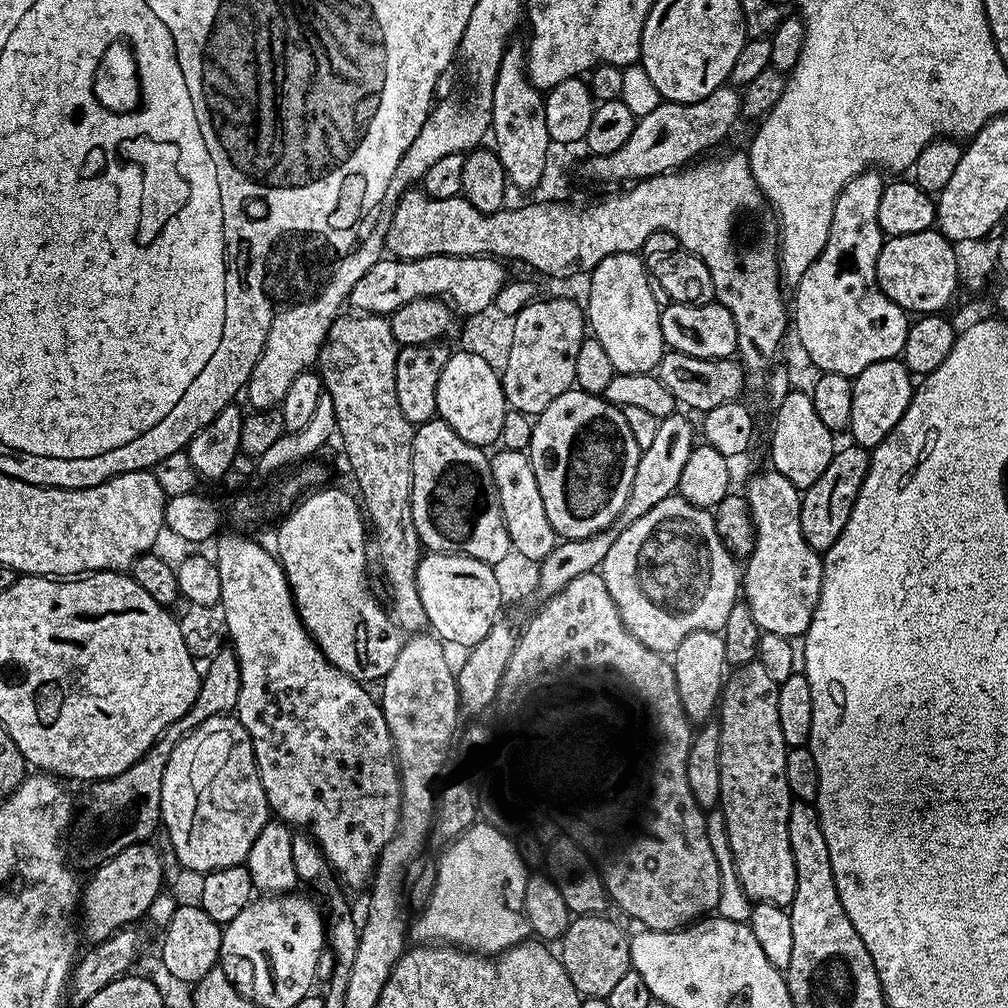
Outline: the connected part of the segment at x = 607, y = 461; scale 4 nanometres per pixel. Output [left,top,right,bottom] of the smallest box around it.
[526,386,642,540]

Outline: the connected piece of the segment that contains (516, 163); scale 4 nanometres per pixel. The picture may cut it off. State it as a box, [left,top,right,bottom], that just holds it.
[491,40,552,190]

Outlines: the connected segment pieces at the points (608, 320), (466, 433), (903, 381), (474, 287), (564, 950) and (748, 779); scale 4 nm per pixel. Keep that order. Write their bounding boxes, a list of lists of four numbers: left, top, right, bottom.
[[586,252,666,374],[436,350,510,449],[848,359,914,450],[347,256,506,317],[558,914,632,998],[718,662,796,906]]

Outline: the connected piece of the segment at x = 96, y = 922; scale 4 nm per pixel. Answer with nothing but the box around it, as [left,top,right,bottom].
[82,842,166,942]

